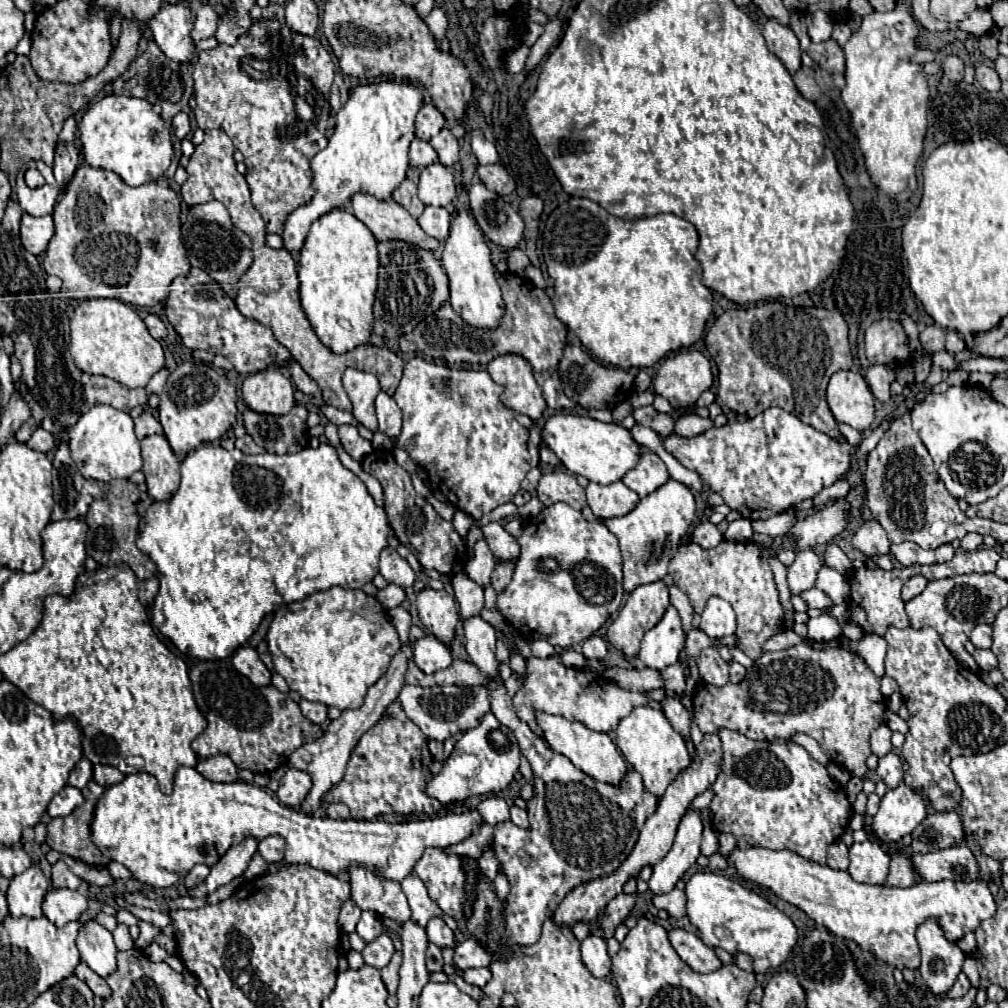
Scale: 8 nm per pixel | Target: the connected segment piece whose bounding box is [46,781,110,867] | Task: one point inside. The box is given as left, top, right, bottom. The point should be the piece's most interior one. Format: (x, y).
(70, 835)

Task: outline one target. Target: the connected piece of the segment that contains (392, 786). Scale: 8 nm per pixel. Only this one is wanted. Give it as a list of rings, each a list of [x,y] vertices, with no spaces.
[[[394,701],[386,709],[384,717],[368,733],[362,735],[362,761],[358,741],[350,755],[342,781],[334,785],[334,789],[330,789],[326,797],[322,797],[322,801],[346,803],[354,819],[374,819],[380,815],[438,813],[440,803],[424,793],[424,787],[430,777],[430,763],[432,755],[428,751],[428,737],[404,715],[402,707]]]

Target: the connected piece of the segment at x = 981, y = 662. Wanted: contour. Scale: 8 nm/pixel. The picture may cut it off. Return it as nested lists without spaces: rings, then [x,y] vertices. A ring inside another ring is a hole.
[[[974,649],[972,657],[974,657],[974,661],[978,663],[978,667],[980,667],[982,671],[992,671],[992,669],[996,669],[996,657],[994,657],[994,653],[992,653],[990,649]]]

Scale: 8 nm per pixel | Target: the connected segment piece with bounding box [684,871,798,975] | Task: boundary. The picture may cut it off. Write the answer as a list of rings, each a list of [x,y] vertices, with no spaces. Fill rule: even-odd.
[[[698,871],[686,881],[684,891],[688,897],[686,913],[700,931],[702,941],[728,953],[748,953],[754,959],[756,975],[780,967],[794,949],[798,939],[794,923],[766,899],[744,889],[740,883],[716,873]]]

